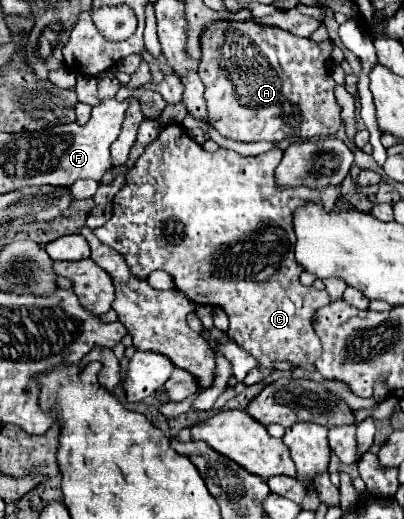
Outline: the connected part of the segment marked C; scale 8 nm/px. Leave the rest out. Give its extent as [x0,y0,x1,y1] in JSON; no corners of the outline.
[94,123,340,385]

